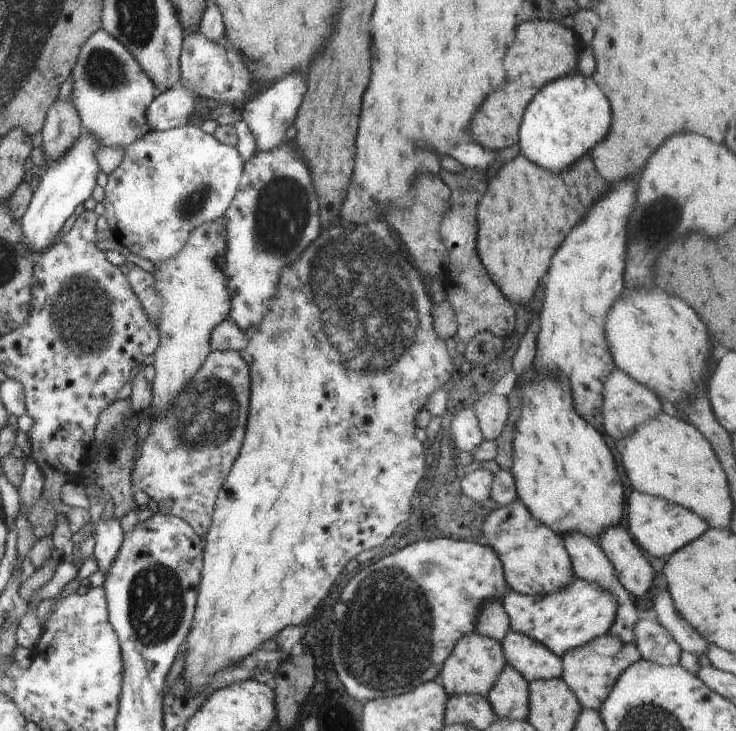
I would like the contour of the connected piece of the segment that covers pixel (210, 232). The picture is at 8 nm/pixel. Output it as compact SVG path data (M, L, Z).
M224 217L200 224L188 238L186 246L166 262L153 262L152 276L156 282L153 292L162 298L160 306L159 343L154 352L155 378L152 384L150 409L152 417L162 414L180 390L200 370L211 353L210 334L214 326L230 314L230 292L220 262L226 254L226 222Z

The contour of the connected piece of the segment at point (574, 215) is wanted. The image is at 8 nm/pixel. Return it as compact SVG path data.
M590 154L556 174L518 155L505 163L491 182L478 203L476 249L502 294L513 304L524 304L534 296L540 279L547 274L556 248L584 220L609 186L598 174Z

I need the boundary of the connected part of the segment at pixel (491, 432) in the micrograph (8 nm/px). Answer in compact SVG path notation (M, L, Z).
M491 391L484 393L474 404L474 414L478 420L484 441L496 440L506 423L510 423L509 400Z

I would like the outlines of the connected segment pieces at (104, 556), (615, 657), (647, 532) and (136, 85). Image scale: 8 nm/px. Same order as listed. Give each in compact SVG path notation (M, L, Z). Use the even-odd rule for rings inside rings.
M110 509L103 514L98 522L93 524L93 528L96 529L94 532L96 544L93 555L98 570L106 578L106 572L110 570L110 564L114 562L114 558L116 558L116 554L118 554L124 540L123 532L119 520L113 517Z
M606 633L592 639L592 642L567 650L562 660L562 678L576 695L584 710L599 711L610 696L618 678L629 667L641 659L635 644L626 644L616 636Z
M633 489L626 499L630 534L637 545L652 556L668 558L677 550L700 538L709 529L708 523L701 516L663 498L656 498Z
M102 28L97 30L82 45L70 78L72 78L73 88L69 99L74 102L74 108L78 110L81 130L88 130L90 134L94 134L100 146L121 146L122 150L126 150L130 144L134 144L136 140L140 140L144 134L151 131L147 120L148 107L156 98L157 88L130 51L106 30Z

